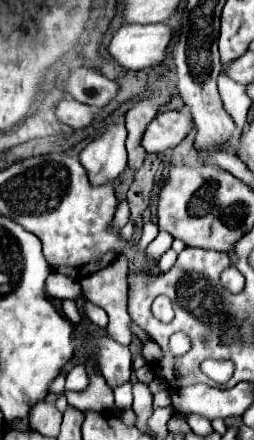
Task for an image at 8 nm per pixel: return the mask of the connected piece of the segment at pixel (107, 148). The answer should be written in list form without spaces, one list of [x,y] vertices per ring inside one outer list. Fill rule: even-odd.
[[[124,117],[112,125],[100,139],[94,139],[82,153],[80,163],[88,171],[90,185],[98,187],[114,181],[126,169],[126,127]]]

